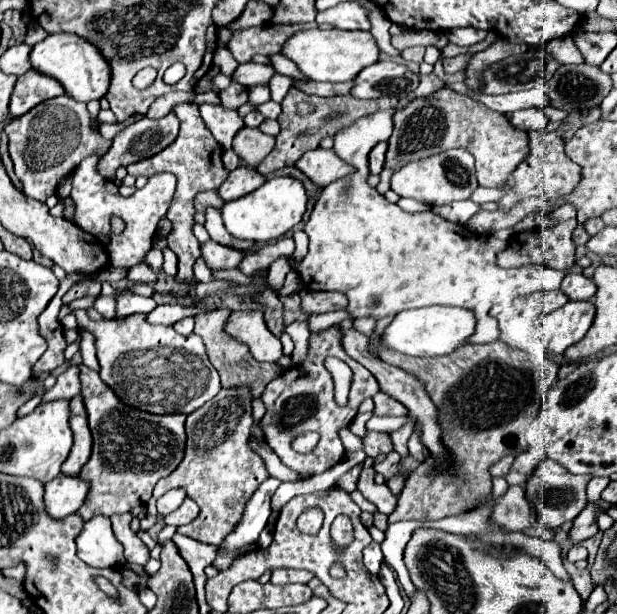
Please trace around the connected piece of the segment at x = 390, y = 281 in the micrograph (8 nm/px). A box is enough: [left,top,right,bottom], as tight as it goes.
[295,110,565,342]

